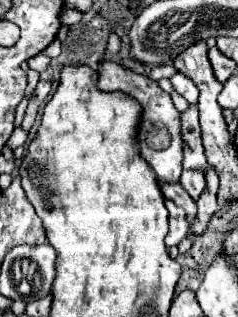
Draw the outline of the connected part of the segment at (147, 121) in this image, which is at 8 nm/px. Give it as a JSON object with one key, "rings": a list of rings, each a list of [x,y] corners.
{"rings":[[[107,60],[103,62],[103,68],[99,70],[99,88],[105,92],[121,90],[133,98],[137,98],[143,106],[143,118],[139,128],[139,144],[141,144],[141,156],[151,164],[151,168],[157,174],[159,184],[173,184],[179,182],[181,176],[181,160],[183,160],[183,142],[181,142],[181,130],[179,130],[179,112],[175,110],[171,96],[159,88],[157,82],[153,82],[149,76],[123,70],[119,64]]]}

